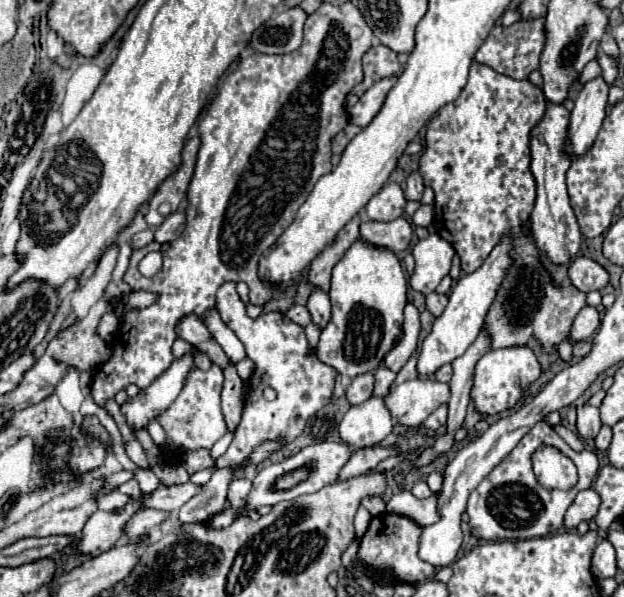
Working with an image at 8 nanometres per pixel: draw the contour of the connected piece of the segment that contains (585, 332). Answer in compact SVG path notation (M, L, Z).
M580 310L574 318L570 338L572 340L588 340L590 336L596 334L598 326L600 326L598 310Z

